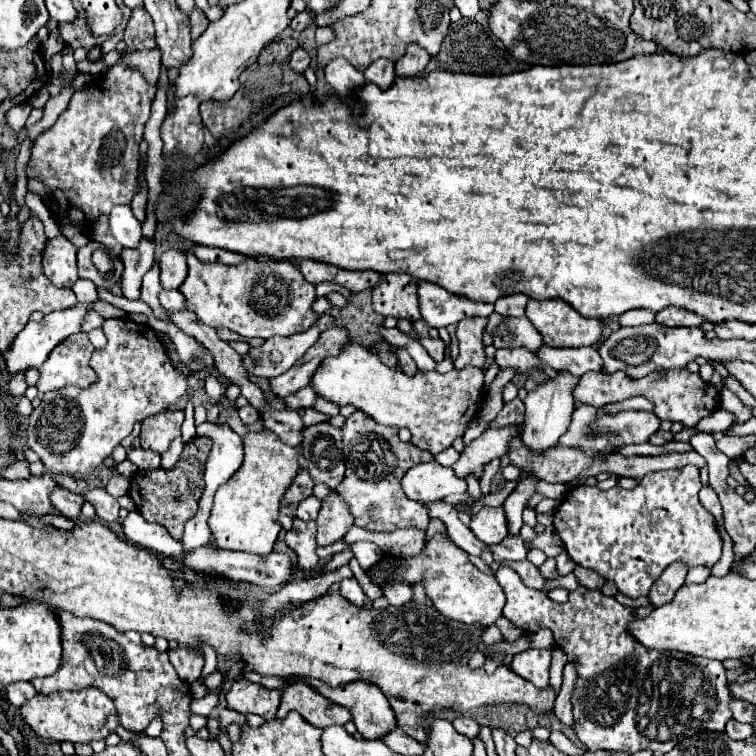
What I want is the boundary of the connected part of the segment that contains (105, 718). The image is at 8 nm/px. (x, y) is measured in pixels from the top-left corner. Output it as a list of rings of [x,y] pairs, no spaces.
[[[89,687],[87,691],[63,691],[51,695],[35,695],[19,707],[23,721],[43,739],[69,741],[89,745],[91,741],[101,741],[119,725],[119,717],[113,709],[111,699],[99,689]]]

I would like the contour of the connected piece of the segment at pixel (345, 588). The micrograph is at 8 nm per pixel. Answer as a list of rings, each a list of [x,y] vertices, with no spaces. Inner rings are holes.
[[[343,579],[339,585],[339,593],[347,601],[353,601],[353,605],[365,605],[365,593],[355,579]]]

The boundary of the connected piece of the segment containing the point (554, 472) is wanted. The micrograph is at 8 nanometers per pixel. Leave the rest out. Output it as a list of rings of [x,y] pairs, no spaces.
[[[519,435],[509,441],[507,457],[513,465],[517,465],[523,471],[523,475],[529,475],[529,477],[535,475],[537,479],[547,483],[565,483],[595,461],[583,455],[581,451],[575,451],[571,447],[561,447],[561,445],[541,453],[531,451],[521,441]]]

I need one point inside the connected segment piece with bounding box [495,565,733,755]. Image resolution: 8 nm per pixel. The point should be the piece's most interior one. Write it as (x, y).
(678, 695)

